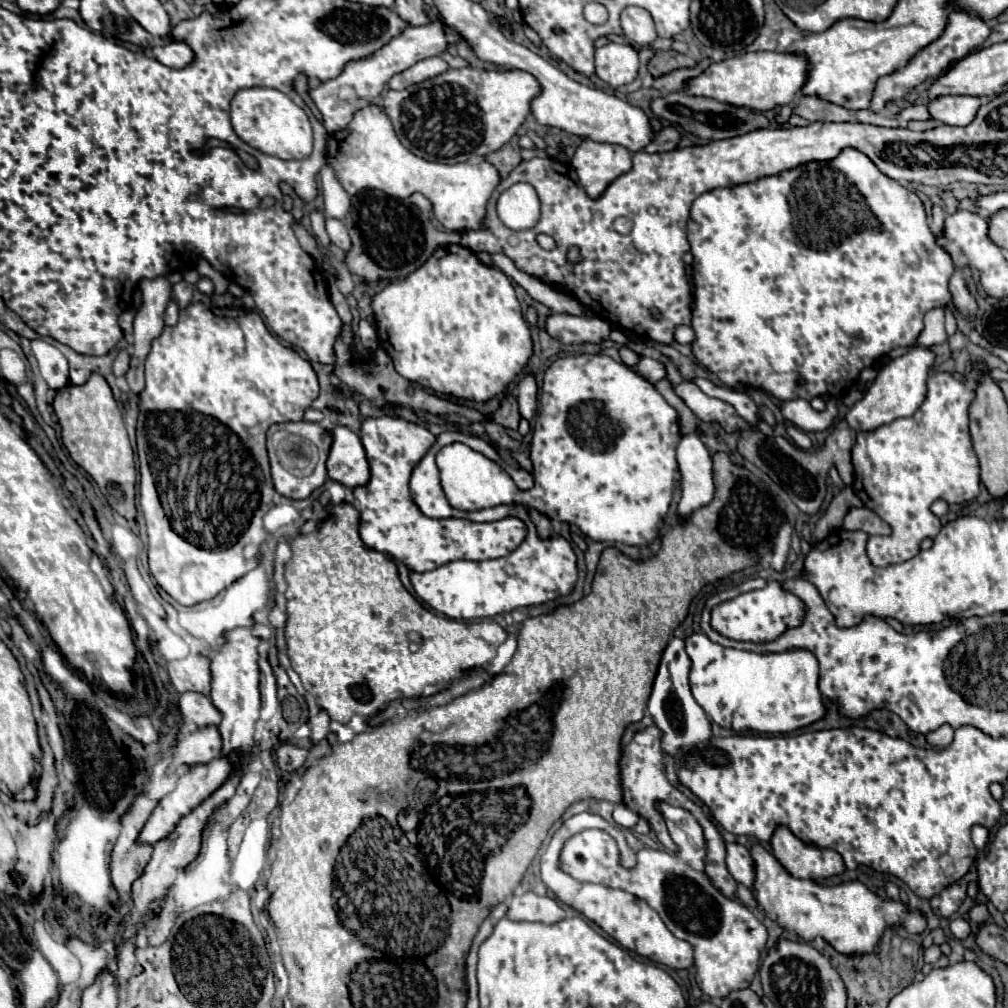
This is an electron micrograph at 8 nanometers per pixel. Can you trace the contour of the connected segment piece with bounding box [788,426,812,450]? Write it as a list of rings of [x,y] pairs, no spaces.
[[[788,426],[788,434],[790,434],[790,438],[794,440],[794,444],[796,444],[798,448],[802,448],[802,450],[810,450],[812,442],[810,442],[810,438],[808,438],[802,430],[798,430],[798,428],[794,428],[794,426]]]

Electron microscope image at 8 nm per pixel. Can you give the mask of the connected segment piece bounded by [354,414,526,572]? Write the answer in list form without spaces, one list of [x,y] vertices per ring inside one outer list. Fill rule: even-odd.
[[[396,416],[366,418],[362,422],[362,444],[370,462],[372,478],[366,486],[354,488],[360,510],[360,536],[366,546],[394,556],[412,572],[428,572],[452,560],[488,560],[510,554],[526,536],[526,526],[518,518],[498,522],[470,522],[463,518],[431,519],[420,512],[409,491],[414,466],[424,458],[436,436],[420,424]]]

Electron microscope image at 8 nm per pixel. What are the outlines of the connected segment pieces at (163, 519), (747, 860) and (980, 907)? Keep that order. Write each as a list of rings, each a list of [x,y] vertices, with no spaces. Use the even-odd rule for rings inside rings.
[[[192,302],[184,310],[180,310],[178,324],[176,326],[166,326],[162,330],[162,334],[152,342],[152,350],[150,350],[150,354],[146,358],[144,374],[146,374],[146,386],[140,392],[140,402],[138,402],[140,416],[138,416],[138,426],[136,426],[136,441],[140,468],[139,505],[142,512],[144,512],[144,520],[146,520],[146,526],[148,526],[148,564],[150,564],[150,572],[156,578],[156,582],[160,584],[160,588],[164,588],[180,604],[194,606],[198,602],[212,600],[226,586],[234,584],[238,578],[242,578],[246,572],[250,572],[254,566],[258,566],[260,558],[246,560],[242,550],[248,544],[256,544],[260,548],[270,536],[268,530],[264,528],[262,518],[274,506],[276,490],[274,490],[274,484],[272,484],[272,478],[270,478],[270,464],[268,464],[268,454],[266,454],[266,430],[272,424],[278,424],[278,422],[302,420],[304,410],[318,398],[318,380],[316,380],[316,374],[314,374],[310,362],[304,360],[302,356],[298,356],[292,348],[280,344],[272,336],[272,332],[266,328],[266,324],[264,324],[264,320],[260,318],[258,312],[236,308],[236,306],[216,308],[216,306],[208,306],[208,304],[202,304],[202,302]],[[208,418],[218,420],[224,428],[208,426]]]
[[[726,844],[726,852],[728,852],[728,856],[726,856],[728,872],[734,876],[736,882],[740,882],[752,890],[756,874],[754,874],[754,860],[752,860],[750,852],[742,844]]]
[[[976,904],[976,906],[972,906],[972,908],[968,910],[968,916],[970,916],[972,924],[982,924],[982,922],[986,922],[986,920],[990,918],[990,914],[988,914],[988,910],[986,910],[984,904]]]

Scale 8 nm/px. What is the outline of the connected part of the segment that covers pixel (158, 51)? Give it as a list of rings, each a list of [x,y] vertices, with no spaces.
[[[170,42],[166,46],[154,48],[154,56],[168,68],[186,68],[194,62],[194,50],[186,42]]]

